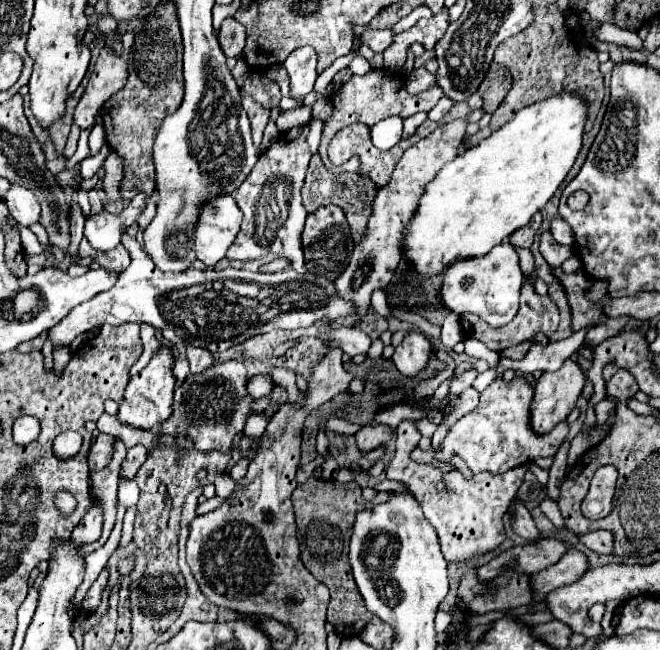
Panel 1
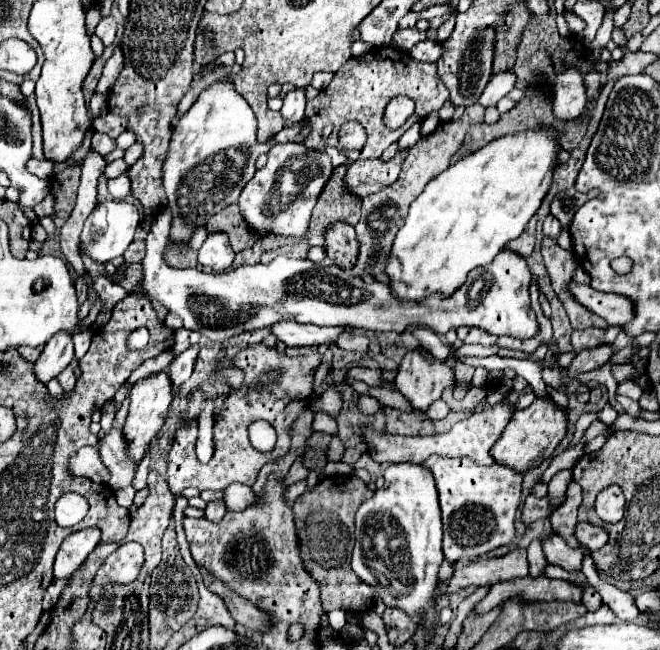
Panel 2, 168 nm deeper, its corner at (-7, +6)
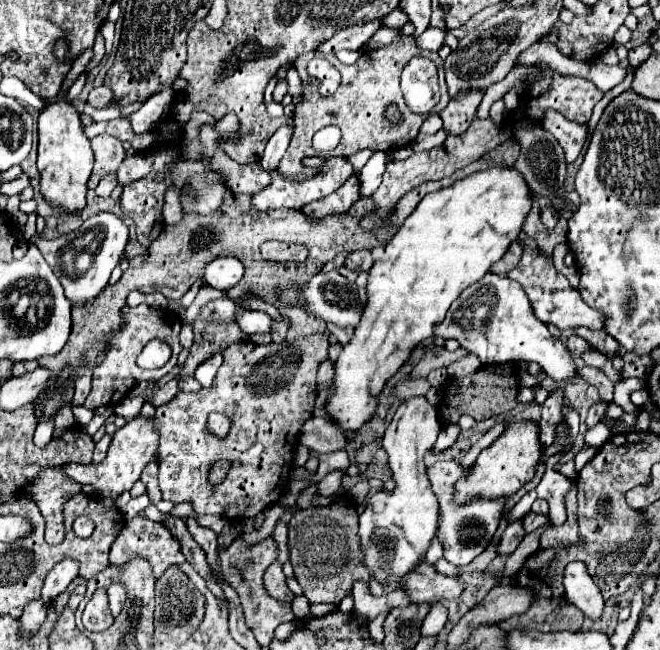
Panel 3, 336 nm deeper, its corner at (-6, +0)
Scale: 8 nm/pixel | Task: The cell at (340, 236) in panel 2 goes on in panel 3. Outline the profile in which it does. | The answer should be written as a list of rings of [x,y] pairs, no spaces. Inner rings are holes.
[[[369,249],[353,251],[353,253],[349,253],[347,259],[345,259],[345,267],[347,267],[347,269],[361,267],[363,271],[367,271],[371,265],[373,265],[373,257],[371,257],[371,251],[369,251]]]

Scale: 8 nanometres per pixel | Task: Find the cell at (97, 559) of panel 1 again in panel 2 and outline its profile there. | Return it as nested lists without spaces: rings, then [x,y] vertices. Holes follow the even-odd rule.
[[[112,429],[112,431],[104,433],[104,437],[98,443],[98,453],[102,457],[102,463],[106,465],[106,469],[112,475],[110,487],[116,491],[120,487],[130,485],[136,467],[128,461],[126,441],[124,441],[120,429]]]

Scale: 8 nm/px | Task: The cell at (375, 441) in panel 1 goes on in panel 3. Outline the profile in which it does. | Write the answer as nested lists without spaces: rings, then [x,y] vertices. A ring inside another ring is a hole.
[[[331,471],[327,477],[323,477],[319,481],[319,495],[323,497],[333,497],[335,491],[341,487],[341,479],[343,479],[343,471]]]

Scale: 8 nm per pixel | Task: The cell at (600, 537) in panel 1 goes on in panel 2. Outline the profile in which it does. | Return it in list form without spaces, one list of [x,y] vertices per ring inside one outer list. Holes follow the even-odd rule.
[[[576,523],[574,535],[576,535],[578,543],[588,547],[590,551],[596,551],[596,549],[604,547],[606,541],[608,541],[608,533],[602,527],[594,527],[590,523]]]

